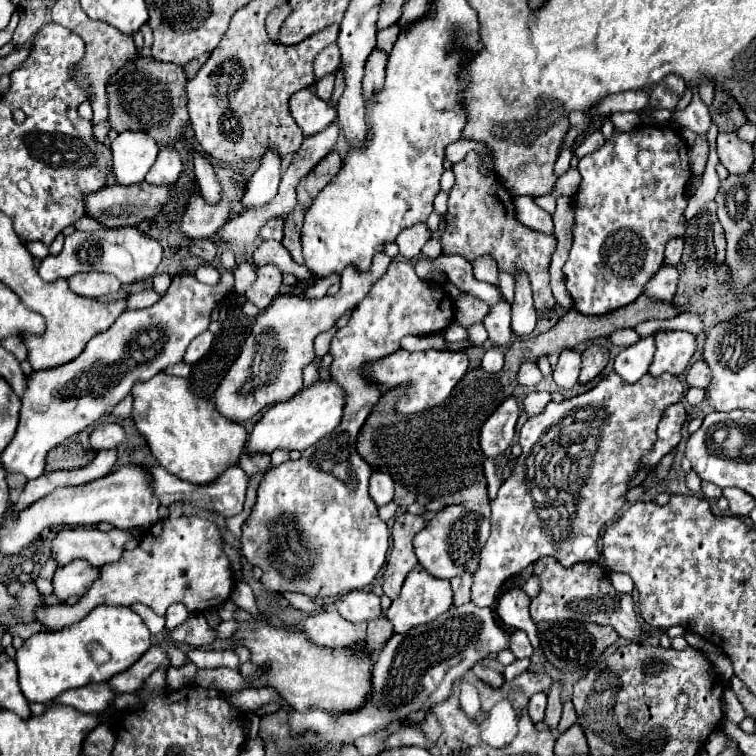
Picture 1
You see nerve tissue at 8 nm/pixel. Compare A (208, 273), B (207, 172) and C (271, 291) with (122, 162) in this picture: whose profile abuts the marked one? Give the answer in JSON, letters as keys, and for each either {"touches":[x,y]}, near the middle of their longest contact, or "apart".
{"A":"apart","B":"apart","C":"apart"}

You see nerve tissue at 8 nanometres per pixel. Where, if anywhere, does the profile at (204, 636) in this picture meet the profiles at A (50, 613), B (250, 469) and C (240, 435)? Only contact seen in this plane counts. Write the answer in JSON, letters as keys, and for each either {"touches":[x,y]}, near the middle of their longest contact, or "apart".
{"A":{"touches":[196,612]},"B":"apart","C":"apart"}

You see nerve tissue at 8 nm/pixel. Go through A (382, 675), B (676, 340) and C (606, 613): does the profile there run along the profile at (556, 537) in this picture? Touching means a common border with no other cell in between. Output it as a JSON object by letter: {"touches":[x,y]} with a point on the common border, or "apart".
{"A":{"touches":[481,606]},"B":{"touches":[663,373]},"C":{"touches":[561,563]}}

